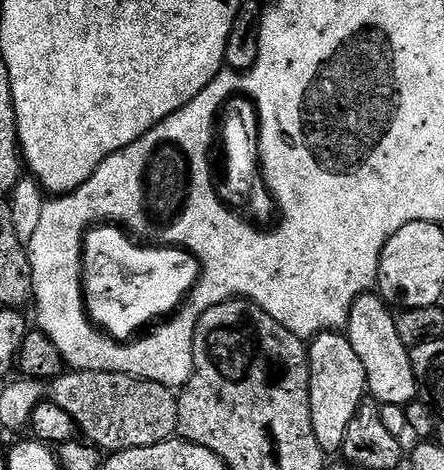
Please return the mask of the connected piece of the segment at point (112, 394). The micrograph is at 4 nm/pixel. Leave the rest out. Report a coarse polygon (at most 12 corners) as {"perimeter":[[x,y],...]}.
{"perimeter":[[66,371],[51,400],[105,452],[177,434],[160,382]]}

